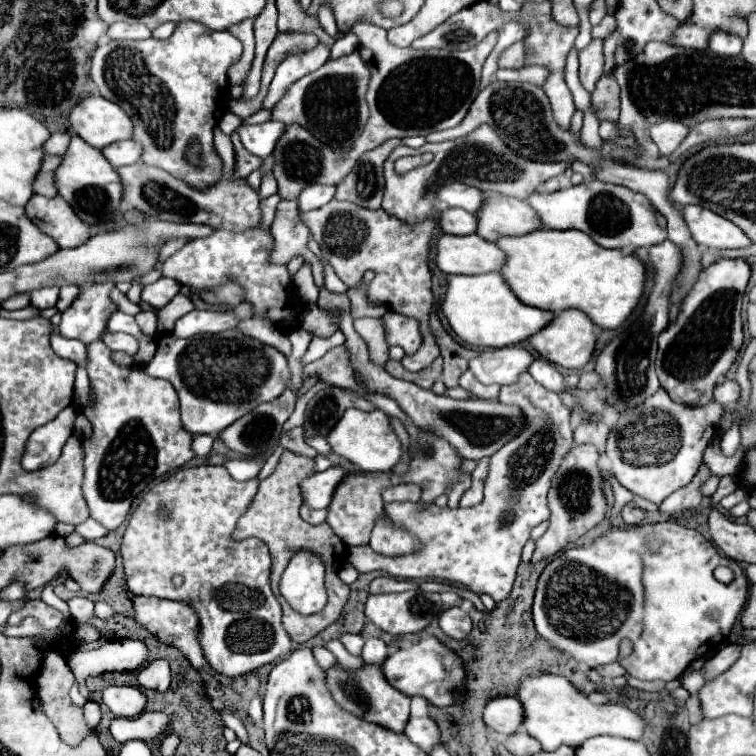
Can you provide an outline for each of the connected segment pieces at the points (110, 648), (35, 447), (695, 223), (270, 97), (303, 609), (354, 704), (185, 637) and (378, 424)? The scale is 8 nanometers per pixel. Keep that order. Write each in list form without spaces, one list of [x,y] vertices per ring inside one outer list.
[[[109,640],[95,650],[75,650],[69,658],[69,666],[75,680],[83,684],[87,676],[99,676],[103,672],[133,672],[147,660],[147,648],[139,640]]]
[[[71,404],[63,412],[59,412],[57,418],[53,418],[45,426],[39,426],[29,436],[27,446],[25,446],[25,454],[23,454],[23,468],[25,470],[37,470],[37,468],[49,466],[59,458],[63,444],[67,442],[67,438],[75,430],[77,414],[79,414],[77,406]]]
[[[685,206],[683,218],[687,222],[687,228],[691,230],[693,240],[701,246],[723,250],[723,248],[745,248],[751,244],[751,240],[739,226],[707,208]]]
[[[317,44],[311,52],[287,56],[277,66],[277,72],[275,72],[275,78],[271,80],[269,94],[265,98],[263,108],[273,108],[287,94],[287,90],[289,90],[291,84],[295,84],[301,76],[305,76],[305,74],[321,68],[327,60],[329,60],[329,50],[323,48],[323,44]]]
[[[297,552],[281,576],[279,592],[296,612],[302,615],[314,614],[323,610],[327,604],[327,590],[323,578],[325,578],[325,566],[321,564],[321,560],[311,552]]]
[[[337,662],[325,670],[325,682],[333,700],[337,700],[343,710],[351,712],[353,716],[359,716],[361,720],[403,732],[409,718],[409,696],[393,690],[377,664],[363,664],[361,668],[343,668]]]
[[[133,596],[133,598],[129,598],[129,602],[131,602],[133,618],[137,624],[147,628],[161,642],[177,646],[195,670],[201,670],[207,666],[207,660],[205,660],[201,644],[199,644],[199,618],[191,604],[187,604],[187,602],[183,604],[183,600],[161,600],[161,598],[145,598],[145,596]]]
[[[357,408],[345,410],[341,420],[329,430],[327,442],[339,458],[353,462],[361,472],[387,472],[401,460],[401,442],[389,426],[387,414],[381,410],[363,412]]]

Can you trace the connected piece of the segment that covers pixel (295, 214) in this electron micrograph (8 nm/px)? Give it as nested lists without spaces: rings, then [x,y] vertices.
[[[281,200],[277,204],[277,214],[273,222],[275,248],[271,252],[271,262],[283,264],[283,258],[301,254],[313,266],[313,278],[317,288],[323,288],[325,286],[323,262],[307,248],[307,240],[311,234],[309,234],[309,228],[301,222],[299,214],[301,210],[295,200]]]

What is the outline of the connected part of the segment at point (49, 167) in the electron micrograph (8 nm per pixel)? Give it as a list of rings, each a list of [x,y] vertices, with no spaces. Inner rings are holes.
[[[45,156],[39,174],[33,180],[33,190],[35,194],[43,194],[43,196],[55,196],[55,188],[53,188],[53,172],[57,168],[57,164],[61,162],[59,156]]]

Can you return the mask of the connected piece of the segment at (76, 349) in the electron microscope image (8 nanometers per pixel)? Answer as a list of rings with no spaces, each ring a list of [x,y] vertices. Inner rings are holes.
[[[57,330],[51,332],[51,348],[55,350],[57,356],[75,362],[77,366],[87,368],[89,364],[89,354],[87,354],[87,346],[80,340],[67,340],[63,338]]]

